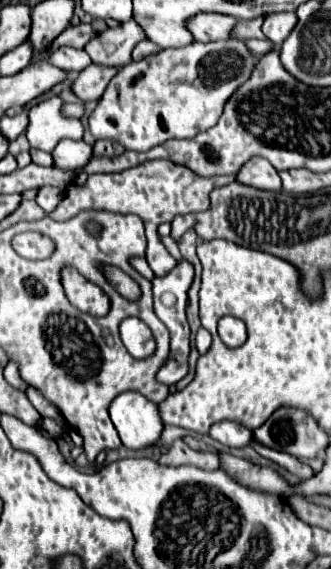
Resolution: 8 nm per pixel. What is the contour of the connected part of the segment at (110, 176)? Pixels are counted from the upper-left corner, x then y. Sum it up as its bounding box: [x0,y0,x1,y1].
[50,159,236,277]

